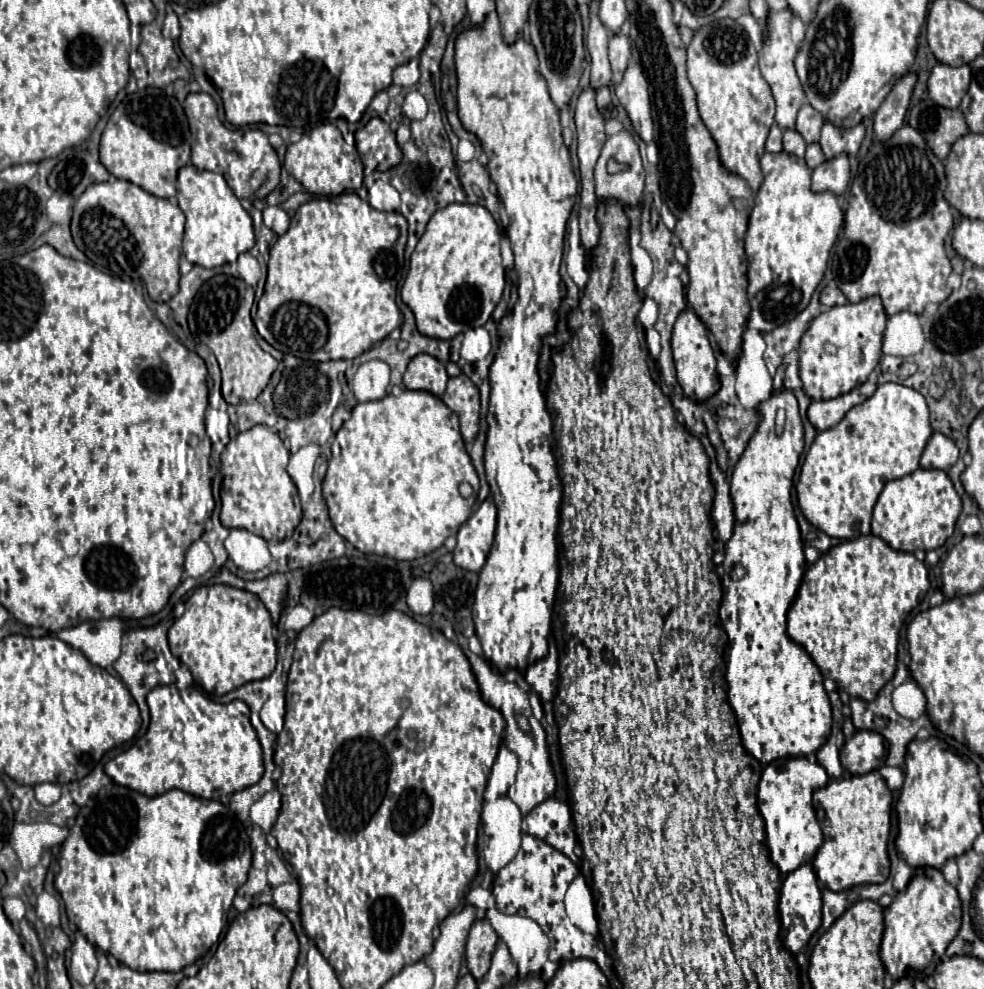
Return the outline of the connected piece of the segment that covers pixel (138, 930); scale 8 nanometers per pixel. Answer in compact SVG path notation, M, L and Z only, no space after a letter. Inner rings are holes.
M112 784L108 788L102 788L96 798L88 806L84 806L78 816L74 826L70 828L68 838L62 844L60 852L60 872L54 880L56 890L60 892L66 914L70 922L76 924L76 928L92 942L96 948L100 948L106 954L112 954L116 960L124 962L126 966L132 966L132 970L140 972L152 972L152 970L162 970L162 972L180 972L188 964L194 964L200 956L204 956L212 944L218 942L218 936L222 928L226 926L228 910L232 906L232 900L236 896L236 890L246 882L248 870L252 864L252 850L250 850L250 840L248 834L238 820L238 816L224 806L220 800L206 800L200 796L192 796L182 790L168 790L160 796L144 796L136 790L130 790L126 786Z

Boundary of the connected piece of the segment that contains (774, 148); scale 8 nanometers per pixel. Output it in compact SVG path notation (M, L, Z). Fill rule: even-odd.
M774 124L770 130L770 136L766 140L766 150L768 152L780 152L782 150L782 130Z

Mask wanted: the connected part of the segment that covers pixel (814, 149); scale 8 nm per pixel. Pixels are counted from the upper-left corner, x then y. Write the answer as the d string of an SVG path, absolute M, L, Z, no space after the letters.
M812 142L812 144L808 144L808 148L806 148L806 162L808 162L808 166L810 168L816 168L820 162L824 162L826 158L824 158L824 152L822 152L822 148L820 148L820 144L818 142Z

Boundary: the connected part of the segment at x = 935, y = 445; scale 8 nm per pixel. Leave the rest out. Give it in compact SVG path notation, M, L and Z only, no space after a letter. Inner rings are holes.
M934 432L922 452L922 458L920 458L920 466L922 468L936 468L936 470L948 470L954 462L958 460L958 448L956 444L940 434L940 432Z

